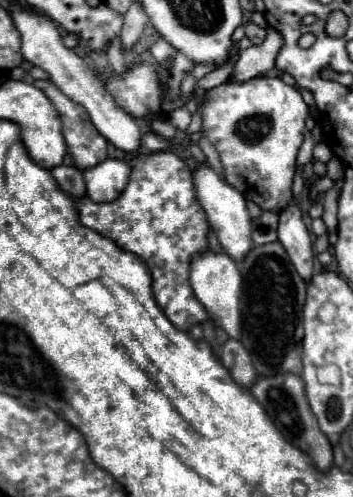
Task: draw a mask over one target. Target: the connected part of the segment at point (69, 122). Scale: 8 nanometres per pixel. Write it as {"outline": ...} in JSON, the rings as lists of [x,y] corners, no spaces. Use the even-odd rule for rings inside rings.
{"outline":[[[37,79],[33,85],[41,89],[59,111],[63,121],[63,135],[75,165],[83,171],[103,161],[107,157],[107,139],[95,129],[85,107],[63,95],[51,81]]]}

